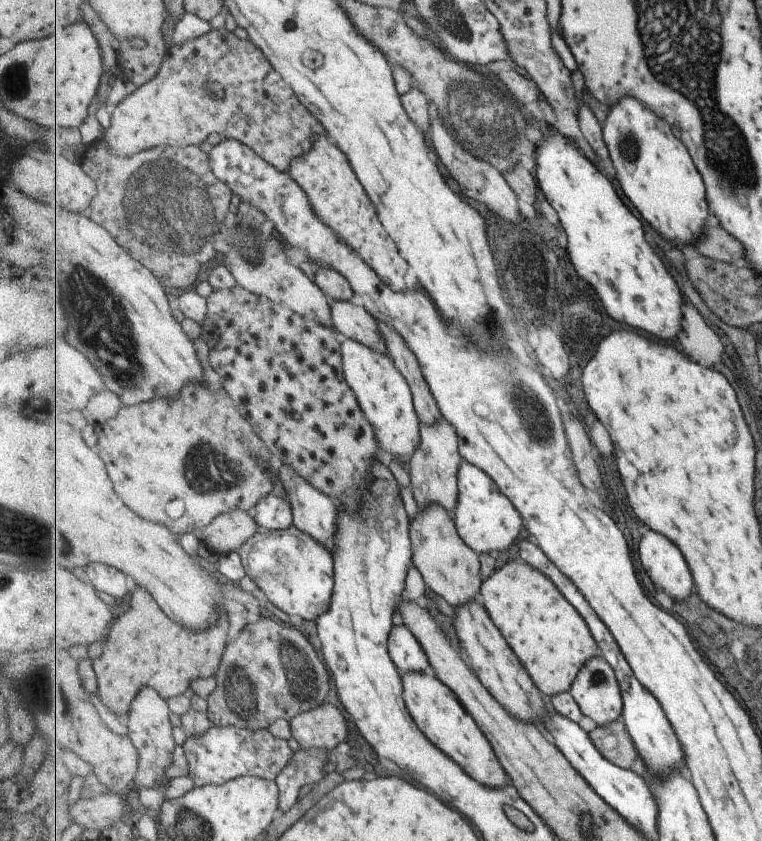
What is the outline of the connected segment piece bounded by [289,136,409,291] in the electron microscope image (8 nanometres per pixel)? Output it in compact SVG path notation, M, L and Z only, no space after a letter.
M327 136L313 138L313 150L293 160L289 174L292 180L307 192L308 198L312 200L313 210L320 216L321 222L327 222L341 238L345 238L345 242L353 250L357 250L357 254L360 254L370 267L373 266L373 270L377 270L377 274L387 286L396 291L407 290L409 264L407 260L403 260L395 242L385 232L377 216L377 208L357 180L345 152L337 148L333 140L329 140Z

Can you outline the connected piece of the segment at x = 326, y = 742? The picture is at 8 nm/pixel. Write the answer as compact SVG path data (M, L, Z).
M328 702L296 715L290 722L293 737L301 748L323 748L331 751L349 736L343 712Z

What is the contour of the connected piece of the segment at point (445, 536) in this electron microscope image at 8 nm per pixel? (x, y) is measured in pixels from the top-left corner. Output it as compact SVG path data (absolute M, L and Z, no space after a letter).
M441 504L427 506L412 520L412 547L414 565L420 571L425 586L432 589L449 605L456 608L469 606L481 594L484 580L481 575L480 555L461 538L454 515Z

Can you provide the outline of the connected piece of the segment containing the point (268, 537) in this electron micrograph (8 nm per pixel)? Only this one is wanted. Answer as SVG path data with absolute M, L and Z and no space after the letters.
M277 492L257 504L254 516L260 531L249 538L240 550L246 574L283 612L307 621L317 621L332 608L336 584L333 552L329 546L294 525L292 503Z

